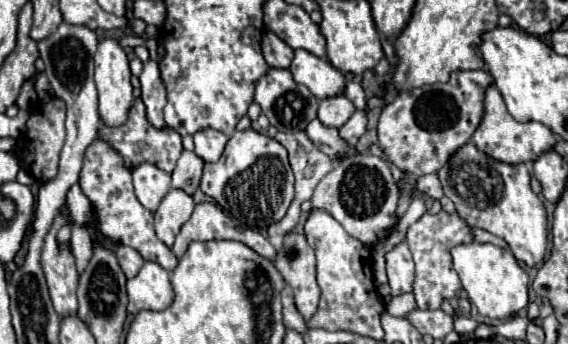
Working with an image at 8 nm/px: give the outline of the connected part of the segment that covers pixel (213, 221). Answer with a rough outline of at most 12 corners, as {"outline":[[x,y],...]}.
{"outline":[[197,203],[181,227],[173,253],[189,243],[233,239],[275,259],[267,237],[237,227],[215,203]]}

